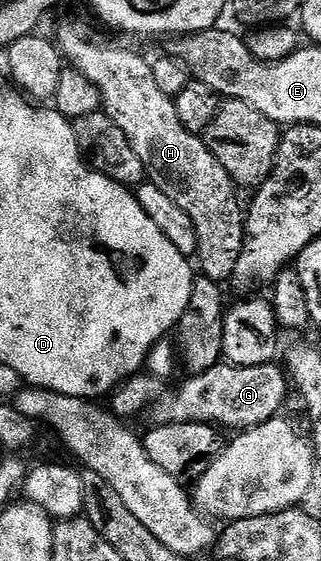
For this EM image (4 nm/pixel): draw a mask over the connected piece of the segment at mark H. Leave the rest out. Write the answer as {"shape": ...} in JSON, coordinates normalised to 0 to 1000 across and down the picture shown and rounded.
{"shape":[[[196,43],[178,62],[184,91],[196,105],[218,119],[237,121],[308,162],[308,184],[318,198],[333,201],[377,232],[389,232],[389,246],[402,246],[402,260],[427,267],[427,282],[439,282],[455,319],[489,332],[489,339],[508,340],[517,349],[576,381],[589,385],[589,396],[601,399],[601,410],[614,414],[614,446],[604,462],[614,478],[636,492],[654,492],[660,499],[685,503],[717,501],[726,481],[738,481],[738,460],[751,460],[751,439],[763,424],[763,364],[745,358],[748,344],[726,324],[726,317],[676,282],[651,267],[629,242],[607,242],[576,225],[564,225],[564,210],[551,210],[551,189],[542,176],[514,169],[489,146],[477,146],[477,125],[464,107],[405,93],[396,86],[343,86],[333,78],[305,78],[283,71],[283,57],[259,43]]]}

